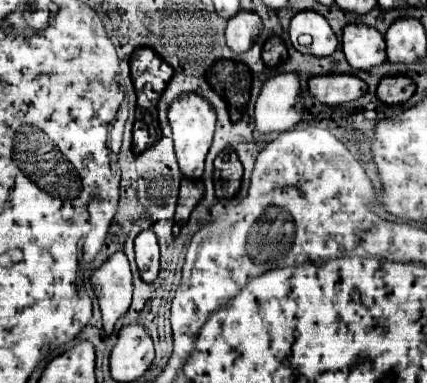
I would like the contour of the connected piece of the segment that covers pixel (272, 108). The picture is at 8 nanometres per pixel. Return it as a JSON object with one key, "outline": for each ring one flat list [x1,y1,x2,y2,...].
{"outline":[[280,73,270,77,256,101,254,125,262,135,284,133,294,129,302,119,300,83,296,73]]}

